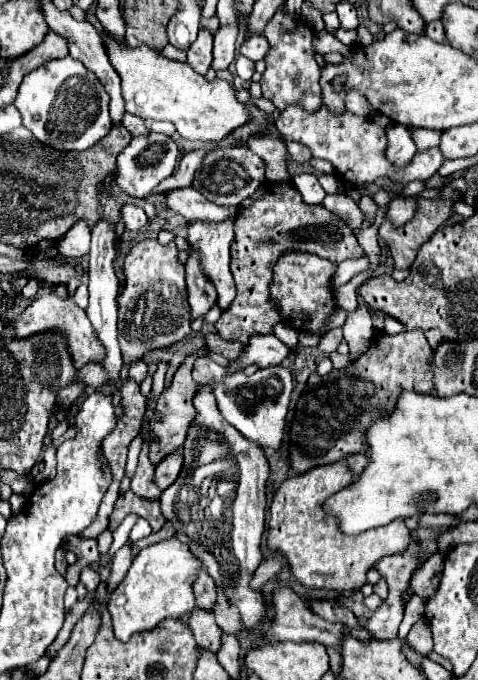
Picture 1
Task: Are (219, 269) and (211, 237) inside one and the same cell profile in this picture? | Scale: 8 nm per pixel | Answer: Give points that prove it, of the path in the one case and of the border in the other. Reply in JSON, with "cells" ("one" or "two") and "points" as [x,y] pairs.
{"cells":"one","points":[[213,252]]}

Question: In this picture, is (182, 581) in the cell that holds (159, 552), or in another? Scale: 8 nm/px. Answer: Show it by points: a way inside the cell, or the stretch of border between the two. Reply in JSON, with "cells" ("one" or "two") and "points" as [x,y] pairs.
{"cells":"one","points":[[169,570]]}

